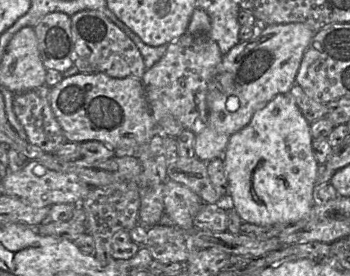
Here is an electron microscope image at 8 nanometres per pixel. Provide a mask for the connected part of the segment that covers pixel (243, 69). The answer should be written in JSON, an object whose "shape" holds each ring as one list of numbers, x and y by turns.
{"shape":[[303,23,267,25,259,37,239,42,223,57,221,63,213,71,213,77,209,82,208,125,202,132,195,134,194,151,198,159,209,162,218,157,222,158,229,138,234,133,245,127,253,115,275,96,290,92,296,82,296,75,304,53,314,34,315,32]]}

